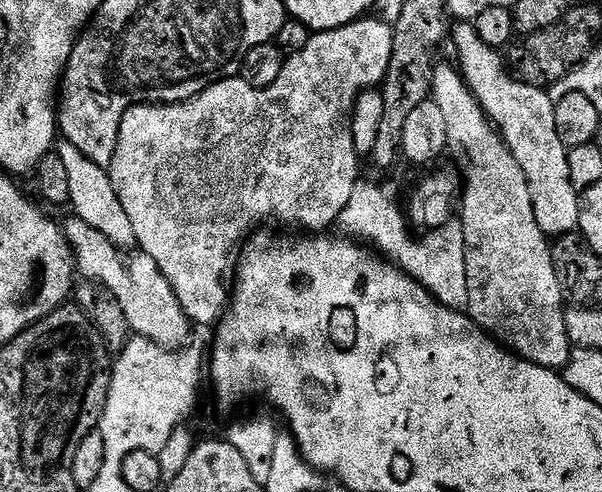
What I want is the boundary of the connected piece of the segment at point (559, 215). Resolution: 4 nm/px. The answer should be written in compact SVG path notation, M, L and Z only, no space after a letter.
M460 23L455 27L454 45L461 76L464 83L472 88L485 115L507 143L514 159L518 159L518 167L522 167L528 180L538 227L542 227L549 239L575 234L580 227L581 194L570 179L568 150L564 148L562 139L558 139L556 101L551 92L547 88L527 85L513 76L503 54L485 43L473 24Z

